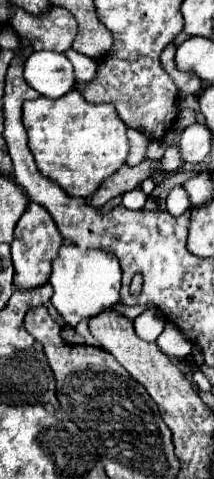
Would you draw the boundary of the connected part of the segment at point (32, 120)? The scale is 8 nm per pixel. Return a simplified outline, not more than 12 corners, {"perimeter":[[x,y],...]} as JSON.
{"perimeter":[[26,101],[38,171],[88,197],[128,155],[112,103]]}

